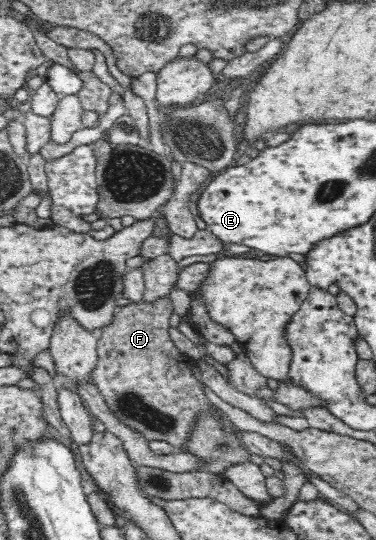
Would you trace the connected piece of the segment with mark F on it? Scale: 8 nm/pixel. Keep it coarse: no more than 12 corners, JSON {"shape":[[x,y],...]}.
{"shape":[[170,296],[99,329],[89,378],[145,441],[183,451],[199,416],[248,454],[289,455],[209,401],[171,339]]}

